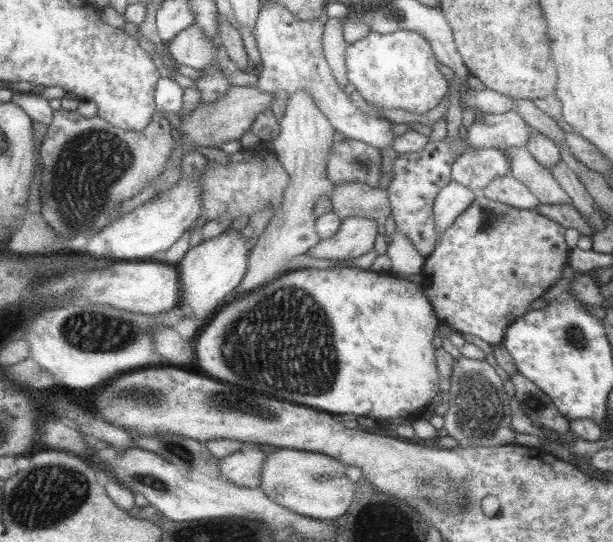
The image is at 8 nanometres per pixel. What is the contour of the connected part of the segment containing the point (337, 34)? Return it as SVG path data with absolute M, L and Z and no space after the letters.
M338 17L328 18L325 23L325 32L323 35L323 52L325 53L325 58L335 80L343 88L349 83L345 64L345 51L349 45L343 36L344 24L344 19Z

